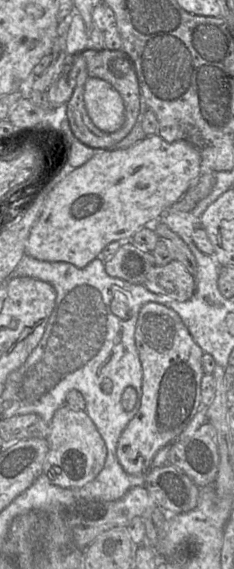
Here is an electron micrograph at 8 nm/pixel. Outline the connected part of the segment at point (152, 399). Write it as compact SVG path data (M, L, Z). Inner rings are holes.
M149 302L140 309L135 344L142 366L139 407L120 435L118 462L129 475L146 474L163 447L177 441L180 433L201 408L201 379L204 351L195 342L181 317L173 309Z

